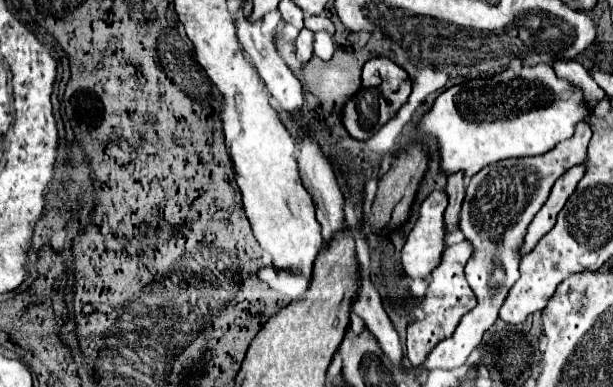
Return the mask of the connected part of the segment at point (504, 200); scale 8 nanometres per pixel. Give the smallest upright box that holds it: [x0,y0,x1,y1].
[424,123,590,371]

